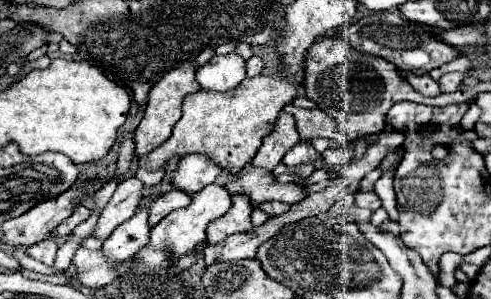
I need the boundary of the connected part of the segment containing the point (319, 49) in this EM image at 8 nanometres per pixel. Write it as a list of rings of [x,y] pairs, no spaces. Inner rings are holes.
[[[325,36],[309,48],[303,86],[307,98],[337,122],[345,138],[381,134],[385,130],[385,116],[395,102],[431,102],[431,98],[425,98],[423,94],[413,90],[413,86],[409,86],[409,82],[401,78],[399,70],[389,60],[355,50],[341,36]]]

